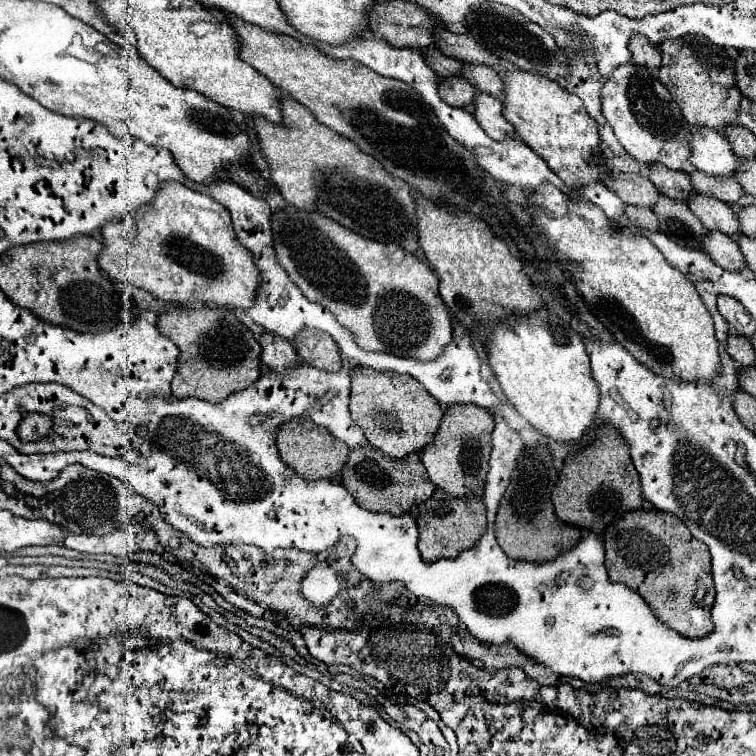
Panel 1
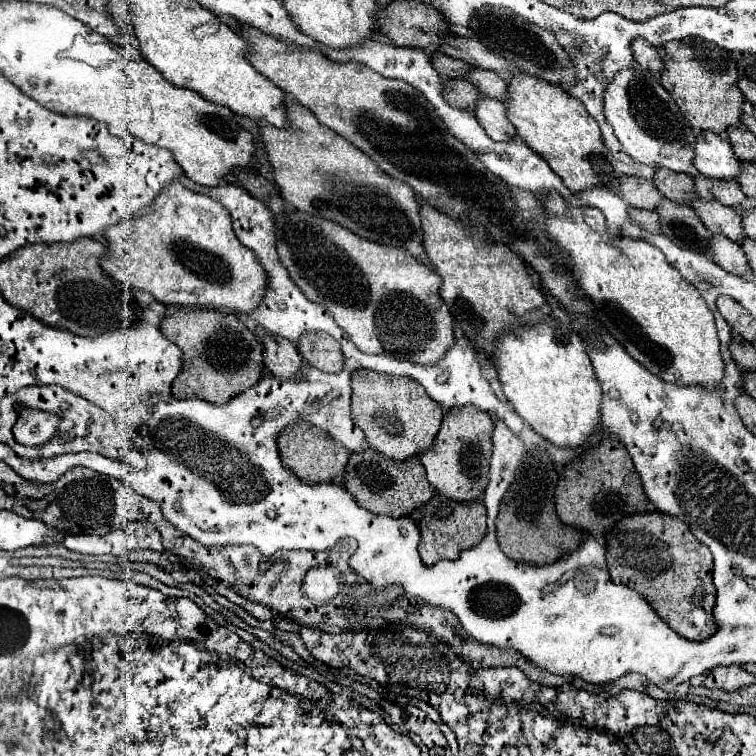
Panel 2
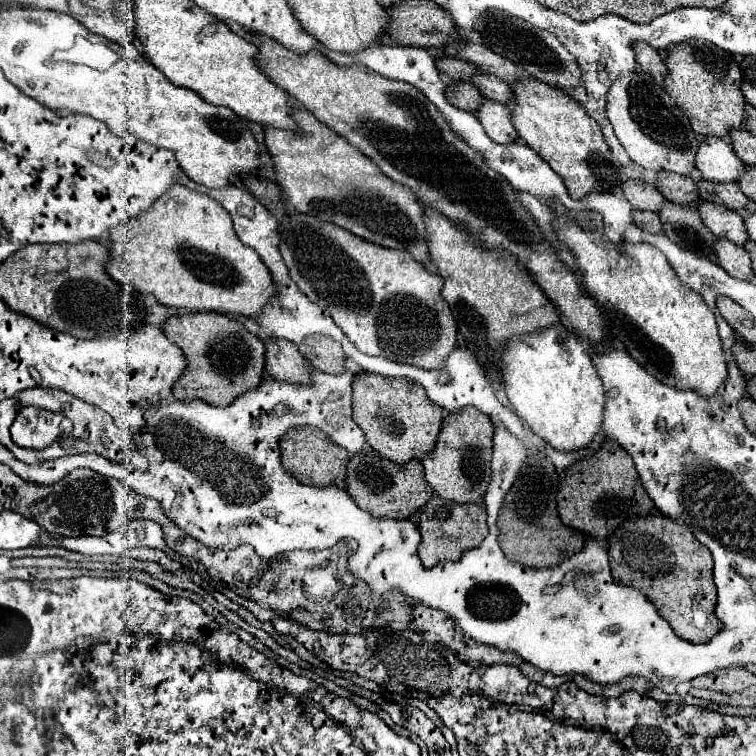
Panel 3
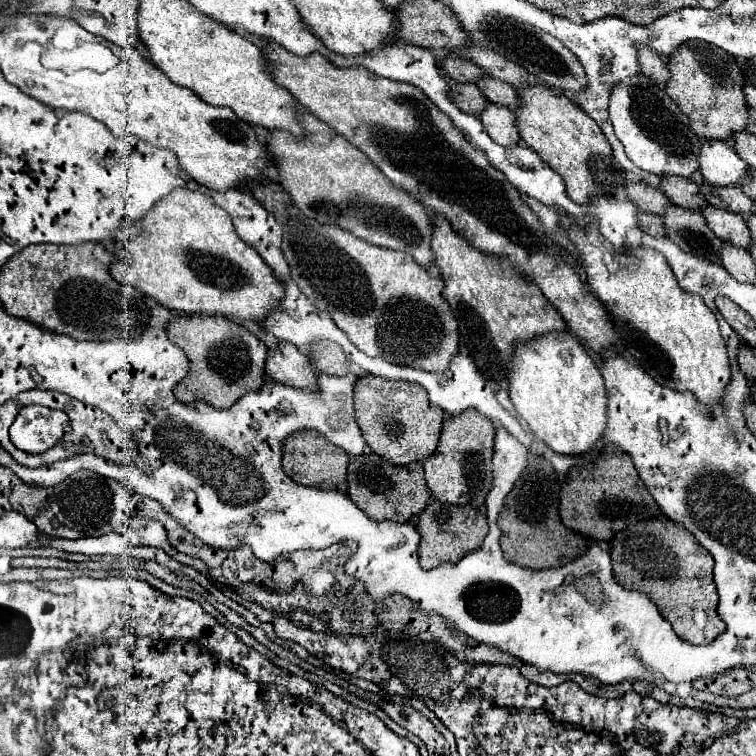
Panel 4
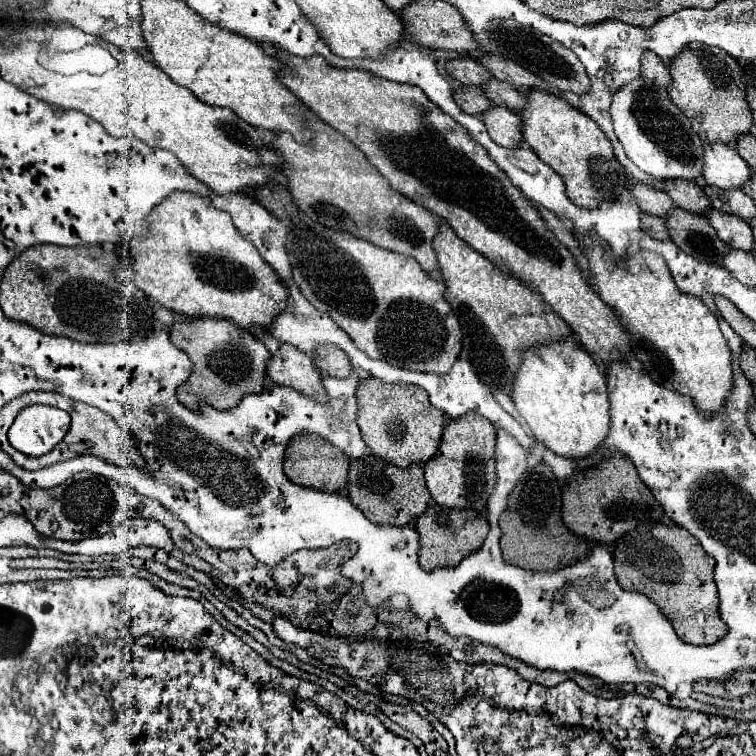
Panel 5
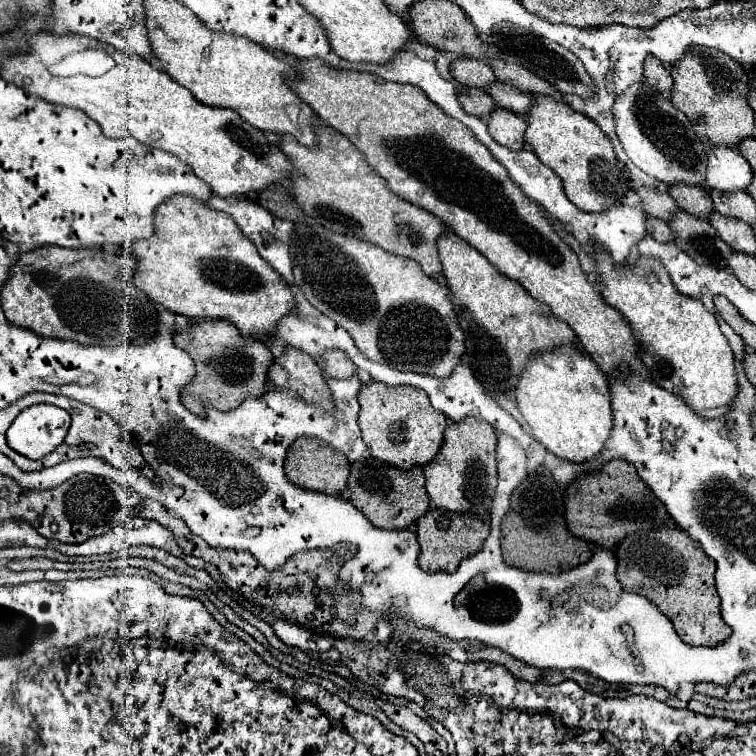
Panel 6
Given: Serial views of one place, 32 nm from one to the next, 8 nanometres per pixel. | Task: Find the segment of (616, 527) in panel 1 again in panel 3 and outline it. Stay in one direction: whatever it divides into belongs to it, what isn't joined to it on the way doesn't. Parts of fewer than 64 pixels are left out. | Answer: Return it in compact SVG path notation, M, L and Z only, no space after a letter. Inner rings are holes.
M654 514L626 520L608 536L608 560L612 578L618 584L640 590L680 638L702 644L722 628L714 616L716 586L712 582L712 554L694 538L686 524Z

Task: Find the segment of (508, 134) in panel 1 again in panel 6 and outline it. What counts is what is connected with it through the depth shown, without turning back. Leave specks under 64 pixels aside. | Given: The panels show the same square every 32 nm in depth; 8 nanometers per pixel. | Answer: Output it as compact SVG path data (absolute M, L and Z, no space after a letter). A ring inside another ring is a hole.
M496 108L488 116L488 132L490 136L510 150L520 150L524 146L524 130L526 122L522 116L508 112L506 108Z

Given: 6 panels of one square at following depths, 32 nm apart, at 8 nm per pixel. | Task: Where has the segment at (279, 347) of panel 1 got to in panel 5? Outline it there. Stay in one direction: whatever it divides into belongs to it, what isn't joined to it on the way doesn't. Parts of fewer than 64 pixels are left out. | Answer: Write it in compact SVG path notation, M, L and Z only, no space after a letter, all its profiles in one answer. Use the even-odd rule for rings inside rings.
M280 344L278 352L268 360L266 374L272 378L272 382L290 386L298 392L314 396L316 400L324 400L326 396L320 380L320 370L314 366L308 354L300 352L292 344Z

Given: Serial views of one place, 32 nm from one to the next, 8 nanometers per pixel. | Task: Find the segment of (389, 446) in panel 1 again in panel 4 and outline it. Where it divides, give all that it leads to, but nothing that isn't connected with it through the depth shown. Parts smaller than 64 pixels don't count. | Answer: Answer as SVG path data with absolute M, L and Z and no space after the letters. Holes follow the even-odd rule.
M362 376L356 380L356 386L354 386L354 418L360 426L360 430L364 432L364 440L368 442L368 446L378 456L390 460L396 466L402 466L402 464L410 464L414 460L426 460L426 456L430 456L436 450L438 436L440 436L442 422L444 422L444 410L436 408L428 400L428 394L424 392L424 388L420 388L420 384L414 384L414 388L412 388L412 384L404 382L404 380Z

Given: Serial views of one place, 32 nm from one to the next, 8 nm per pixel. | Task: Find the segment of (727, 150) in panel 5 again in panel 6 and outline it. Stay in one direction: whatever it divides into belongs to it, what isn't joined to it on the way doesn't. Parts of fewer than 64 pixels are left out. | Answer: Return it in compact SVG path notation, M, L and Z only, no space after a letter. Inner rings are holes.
M718 144L708 150L708 172L706 172L706 184L710 188L718 188L722 192L734 192L734 190L746 190L746 186L752 182L752 168L746 162L744 156L738 154L738 150Z

